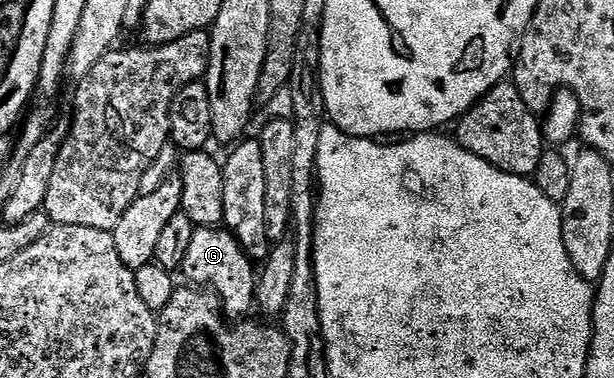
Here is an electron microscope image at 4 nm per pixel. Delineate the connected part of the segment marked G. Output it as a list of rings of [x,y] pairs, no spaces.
[[[224,227],[198,229],[191,239],[187,259],[183,259],[180,272],[185,273],[186,282],[216,293],[221,307],[229,319],[245,319],[254,312],[254,297],[258,285],[258,270],[255,263],[243,251],[235,235]]]

